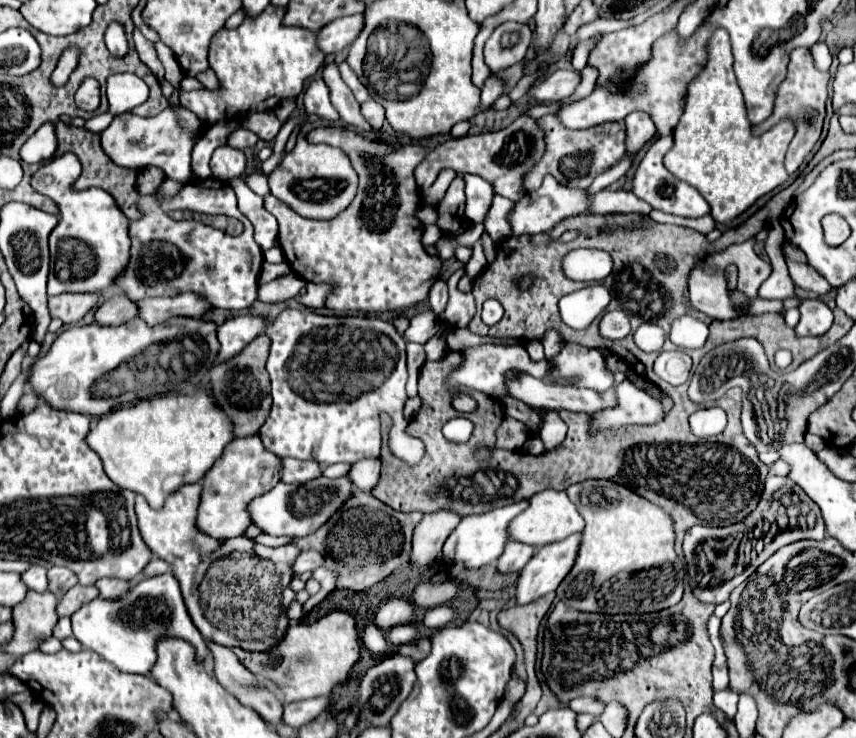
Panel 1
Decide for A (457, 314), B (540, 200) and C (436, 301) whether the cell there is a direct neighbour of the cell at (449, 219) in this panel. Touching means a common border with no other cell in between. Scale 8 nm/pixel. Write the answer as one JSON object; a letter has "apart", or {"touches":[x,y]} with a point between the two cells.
{"A":"apart","B":"apart","C":"apart"}

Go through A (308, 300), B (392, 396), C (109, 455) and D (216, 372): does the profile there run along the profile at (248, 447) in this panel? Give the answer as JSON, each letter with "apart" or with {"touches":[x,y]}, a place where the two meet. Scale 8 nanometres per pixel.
{"A":"apart","B":{"touches":[268,449]},"C":{"touches":[217,459]},"D":{"touches":[246,435]}}

